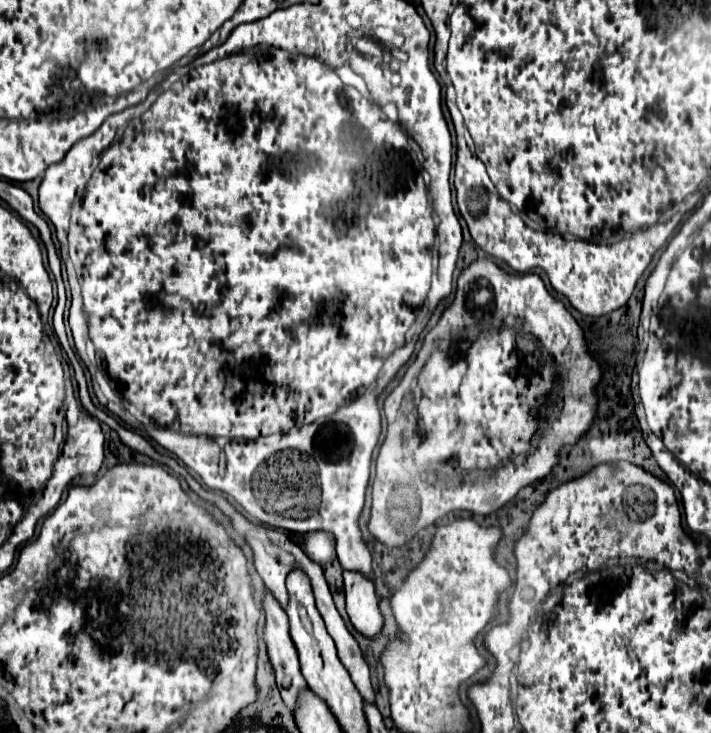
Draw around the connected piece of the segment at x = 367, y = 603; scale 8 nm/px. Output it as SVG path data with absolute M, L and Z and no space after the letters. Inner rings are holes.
M344 571L344 589L346 589L346 611L352 625L374 637L382 629L382 615L378 611L378 601L374 595L374 583L364 577L364 573Z

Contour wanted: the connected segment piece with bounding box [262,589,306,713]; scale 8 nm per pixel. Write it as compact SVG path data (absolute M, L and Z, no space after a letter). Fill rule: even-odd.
M264 589L262 607L266 611L264 613L266 615L264 641L266 641L268 657L276 671L276 683L282 693L282 699L294 713L296 695L302 687L306 687L306 681L300 673L296 647L292 645L292 639L288 635L288 617L286 617L284 609L280 607L280 603L276 601L276 597L272 597L272 593L268 593L268 589Z

